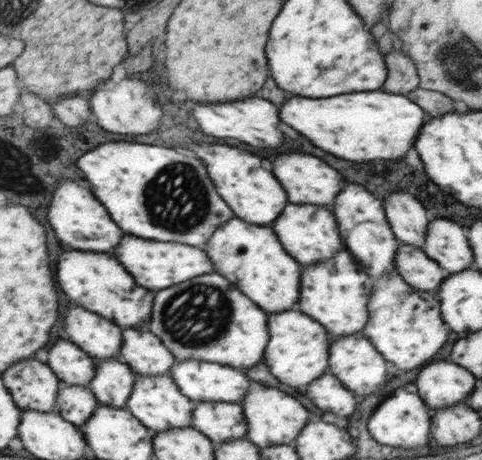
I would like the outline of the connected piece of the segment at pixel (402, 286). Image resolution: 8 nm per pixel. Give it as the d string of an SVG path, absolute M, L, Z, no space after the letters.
M396 272L388 273L373 280L369 310L371 320L362 330L384 358L402 370L416 370L424 362L434 360L434 356L448 342L448 328L442 322L441 302L432 293L414 289Z

